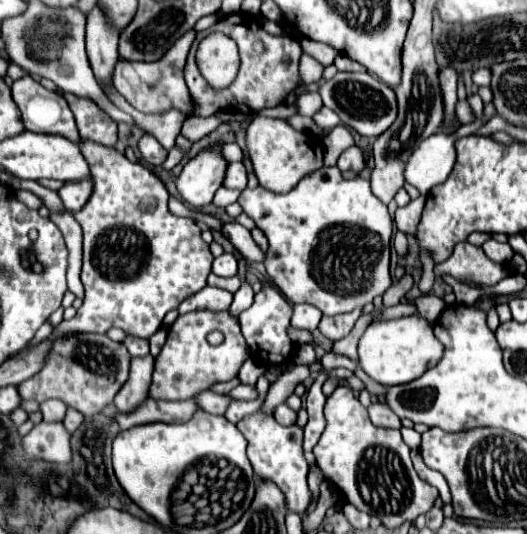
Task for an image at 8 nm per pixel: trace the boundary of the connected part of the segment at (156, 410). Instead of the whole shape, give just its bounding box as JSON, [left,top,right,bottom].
[117,399,201,429]

